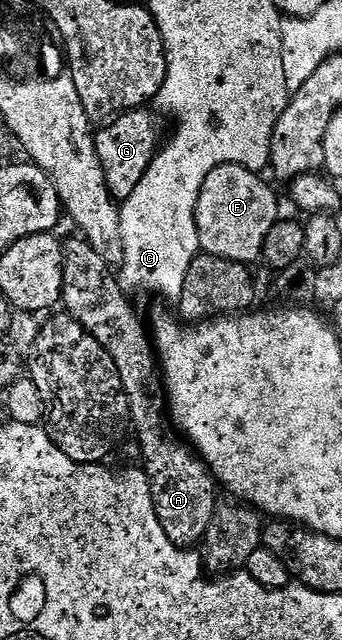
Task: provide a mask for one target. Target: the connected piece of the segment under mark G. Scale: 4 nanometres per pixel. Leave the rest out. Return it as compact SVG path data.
M142 107L116 116L96 130L94 143L99 163L102 164L110 194L116 202L126 201L135 187L139 187L139 179L143 179L147 167L151 167L157 150L163 144L161 124L162 118L152 108Z

